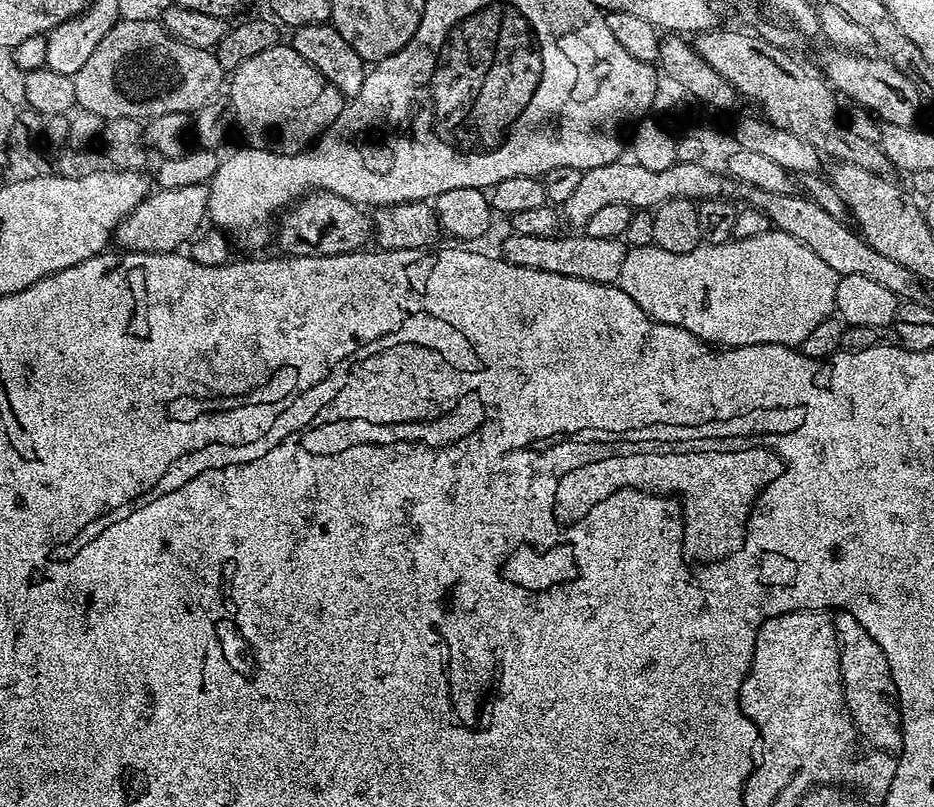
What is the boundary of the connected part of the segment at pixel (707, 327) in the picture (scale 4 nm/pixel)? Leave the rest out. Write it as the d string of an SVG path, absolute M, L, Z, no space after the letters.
M769 230L766 234L758 234L758 238L742 238L741 240L733 238L722 245L701 243L700 247L691 250L690 253L670 253L655 246L629 247L626 262L622 262L622 274L618 281L618 287L626 294L630 294L630 298L634 298L634 302L638 302L638 306L642 306L642 310L646 310L646 314L650 318L654 318L658 322L666 322L670 326L678 326L682 330L694 334L705 344L722 348L741 348L755 344L781 344L787 348L796 348L818 327L818 322L826 322L826 318L836 312L837 279L836 272L830 270L830 266L826 266L826 262L822 262L822 258L818 258L818 254L814 254L814 250L810 250L805 244L798 242L798 238L790 238L790 234L785 232Z

